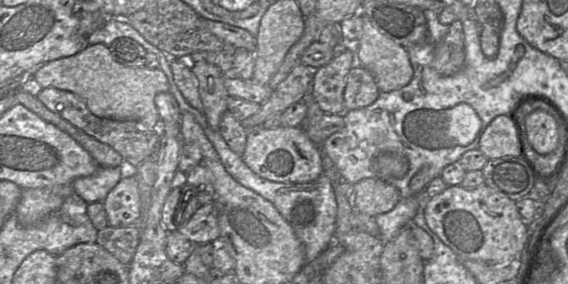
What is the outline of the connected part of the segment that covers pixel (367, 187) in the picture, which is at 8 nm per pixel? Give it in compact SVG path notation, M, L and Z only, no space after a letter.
M366 178L354 185L354 210L371 217L391 211L401 199L399 191L379 178Z

